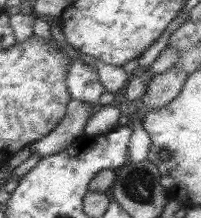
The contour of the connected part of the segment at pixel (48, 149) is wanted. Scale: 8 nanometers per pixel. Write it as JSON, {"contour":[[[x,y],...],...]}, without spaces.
{"contour":[[[72,99],[68,103],[66,114],[60,124],[56,124],[48,136],[44,136],[28,146],[31,154],[45,157],[64,150],[70,143],[85,134],[86,123],[96,109],[97,106],[90,102]]]}

